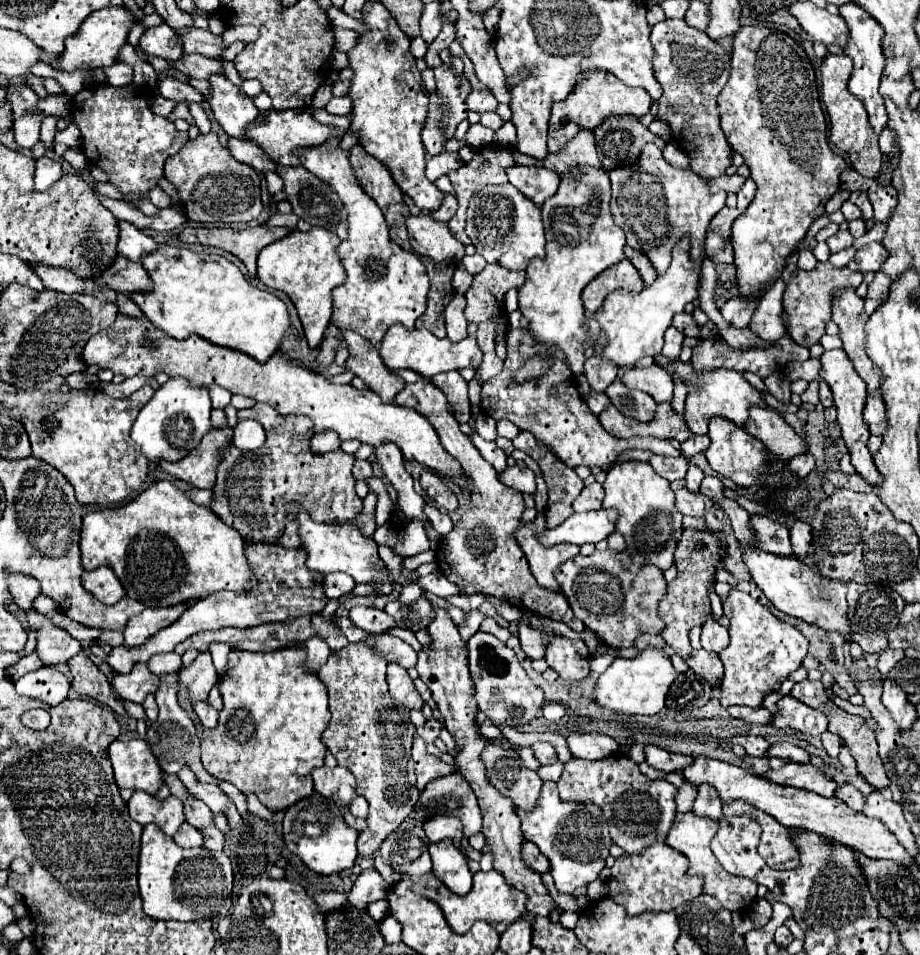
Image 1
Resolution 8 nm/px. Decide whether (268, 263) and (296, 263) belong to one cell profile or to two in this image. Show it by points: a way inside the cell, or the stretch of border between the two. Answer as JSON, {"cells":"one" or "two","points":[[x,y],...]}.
{"cells":"one","points":[[282,263]]}

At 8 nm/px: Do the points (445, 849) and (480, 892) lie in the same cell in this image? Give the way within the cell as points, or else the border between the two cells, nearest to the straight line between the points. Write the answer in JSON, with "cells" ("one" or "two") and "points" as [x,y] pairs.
{"cells":"two","points":[[431,873],[435,874],[435,877],[440,879],[455,895],[460,896],[467,895],[471,890],[473,884],[472,875]]}

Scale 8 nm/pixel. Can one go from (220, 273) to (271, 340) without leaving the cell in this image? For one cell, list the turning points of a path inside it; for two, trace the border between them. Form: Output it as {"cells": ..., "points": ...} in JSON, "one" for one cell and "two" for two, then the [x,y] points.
{"cells":"one","points":[[218,277]]}

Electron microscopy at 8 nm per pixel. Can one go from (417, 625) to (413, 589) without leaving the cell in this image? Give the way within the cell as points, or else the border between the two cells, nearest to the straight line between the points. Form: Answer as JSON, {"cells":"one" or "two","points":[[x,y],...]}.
{"cells":"two","points":[[398,600],[404,604],[413,604],[414,602],[416,602],[417,599],[420,599],[422,596],[424,596]]}

